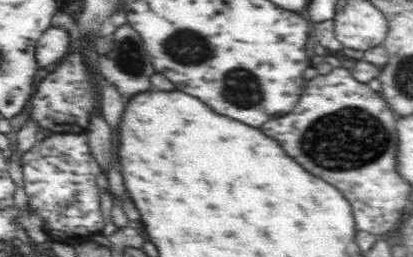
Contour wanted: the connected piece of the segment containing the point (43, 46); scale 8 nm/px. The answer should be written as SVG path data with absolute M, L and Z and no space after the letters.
M51 26L42 35L35 48L35 59L39 68L49 69L57 62L71 44L71 35L63 28Z

